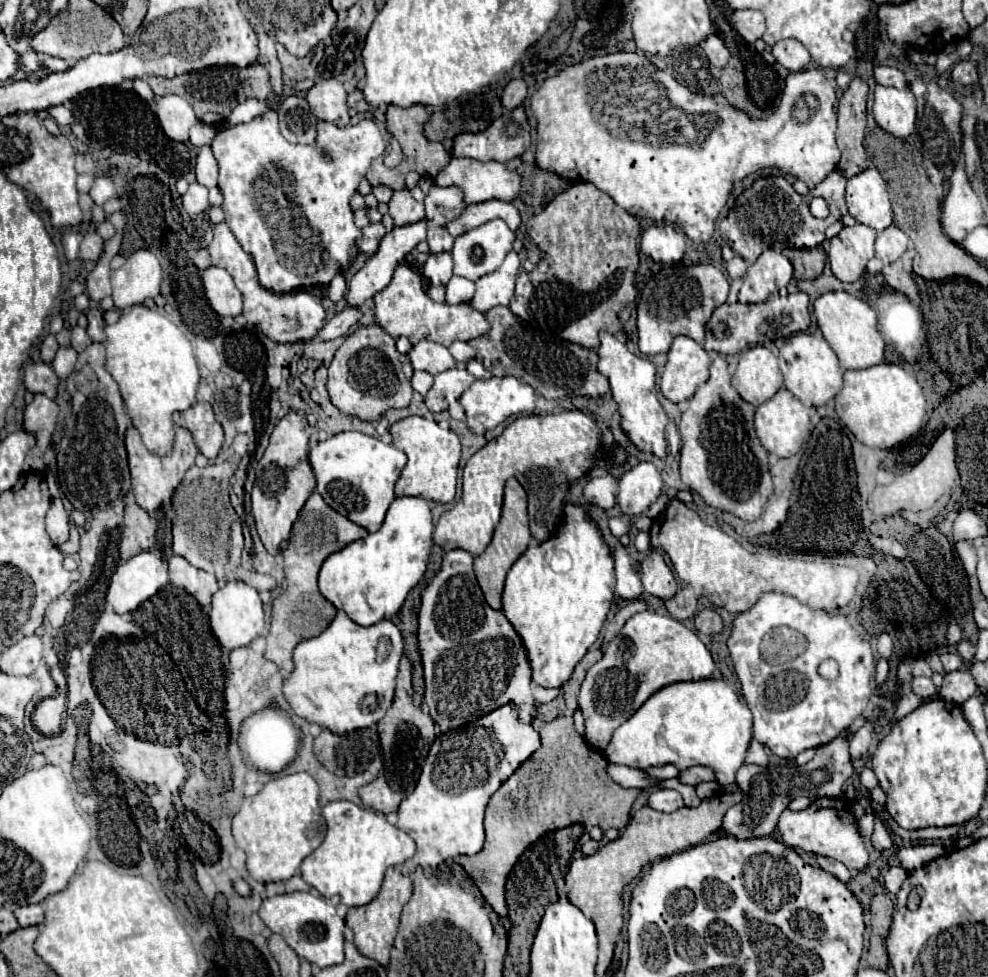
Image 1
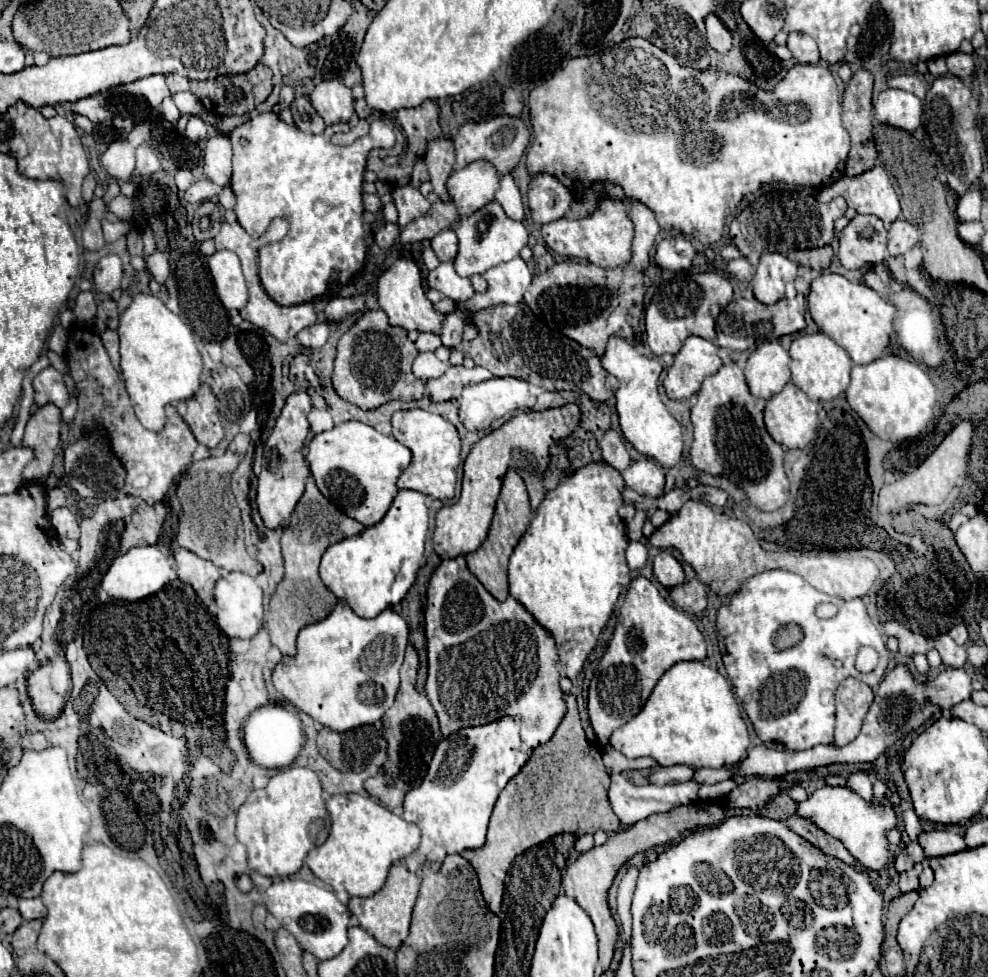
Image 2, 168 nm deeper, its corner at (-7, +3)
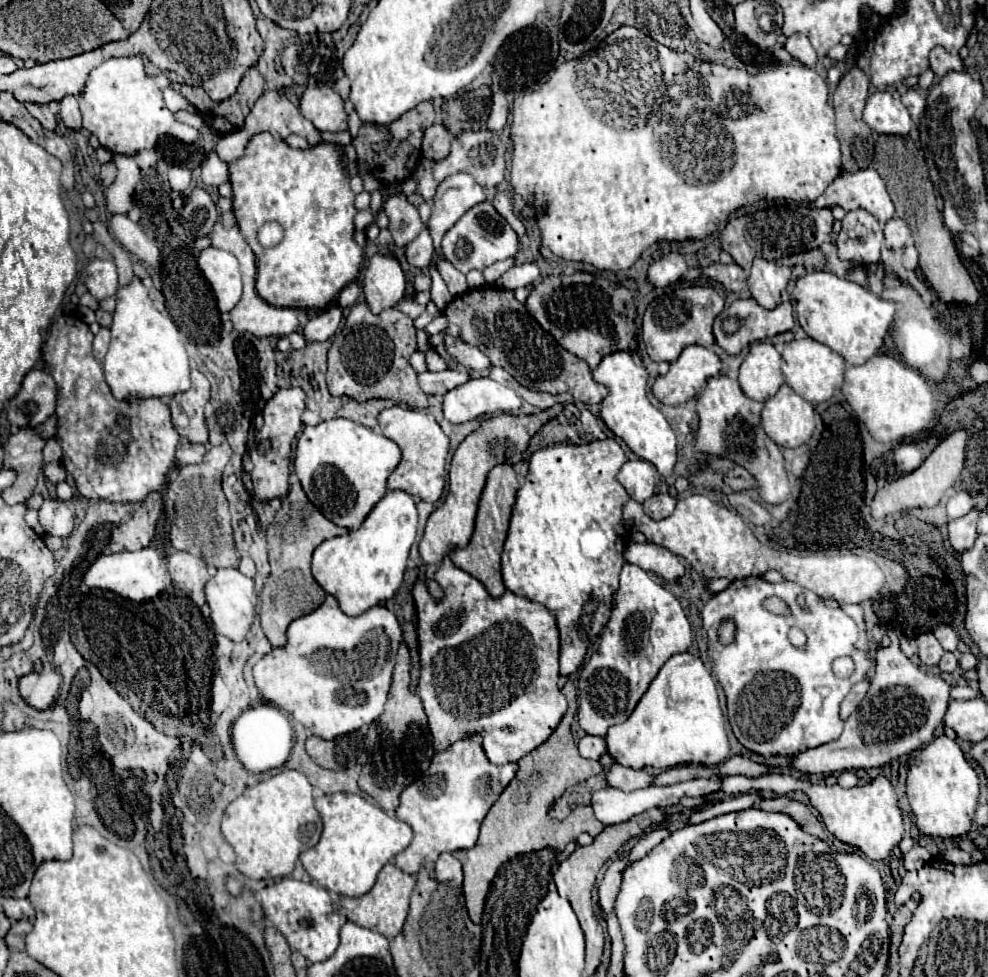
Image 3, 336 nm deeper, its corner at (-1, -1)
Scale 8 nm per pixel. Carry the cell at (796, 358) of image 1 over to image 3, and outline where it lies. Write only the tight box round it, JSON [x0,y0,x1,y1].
[784,338,846,404]

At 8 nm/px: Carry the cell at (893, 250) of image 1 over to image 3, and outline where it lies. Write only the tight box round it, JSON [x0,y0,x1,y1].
[884,218,910,250]

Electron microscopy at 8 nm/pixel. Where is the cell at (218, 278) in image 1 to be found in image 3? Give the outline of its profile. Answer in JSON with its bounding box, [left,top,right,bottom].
[198,248,242,312]

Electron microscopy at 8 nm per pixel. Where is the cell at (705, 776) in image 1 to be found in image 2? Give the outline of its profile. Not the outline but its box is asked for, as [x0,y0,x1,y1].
[650,766,694,786]

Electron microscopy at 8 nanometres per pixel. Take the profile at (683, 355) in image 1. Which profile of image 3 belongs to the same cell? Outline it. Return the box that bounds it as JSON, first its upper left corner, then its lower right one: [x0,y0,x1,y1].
[652,346,720,406]

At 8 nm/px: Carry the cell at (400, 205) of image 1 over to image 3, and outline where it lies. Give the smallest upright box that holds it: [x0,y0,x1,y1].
[384,194,424,246]

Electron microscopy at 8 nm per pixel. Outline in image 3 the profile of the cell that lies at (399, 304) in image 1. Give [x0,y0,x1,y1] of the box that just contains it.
[364,254,406,314]

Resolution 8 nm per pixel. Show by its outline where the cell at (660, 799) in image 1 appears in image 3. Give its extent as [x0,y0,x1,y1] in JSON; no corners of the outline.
[592,778,720,826]

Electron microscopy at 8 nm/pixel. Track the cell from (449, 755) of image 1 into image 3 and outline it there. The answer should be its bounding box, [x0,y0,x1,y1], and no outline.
[396,734,518,862]

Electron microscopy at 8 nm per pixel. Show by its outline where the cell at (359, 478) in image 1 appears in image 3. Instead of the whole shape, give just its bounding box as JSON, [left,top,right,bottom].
[294,418,400,530]

